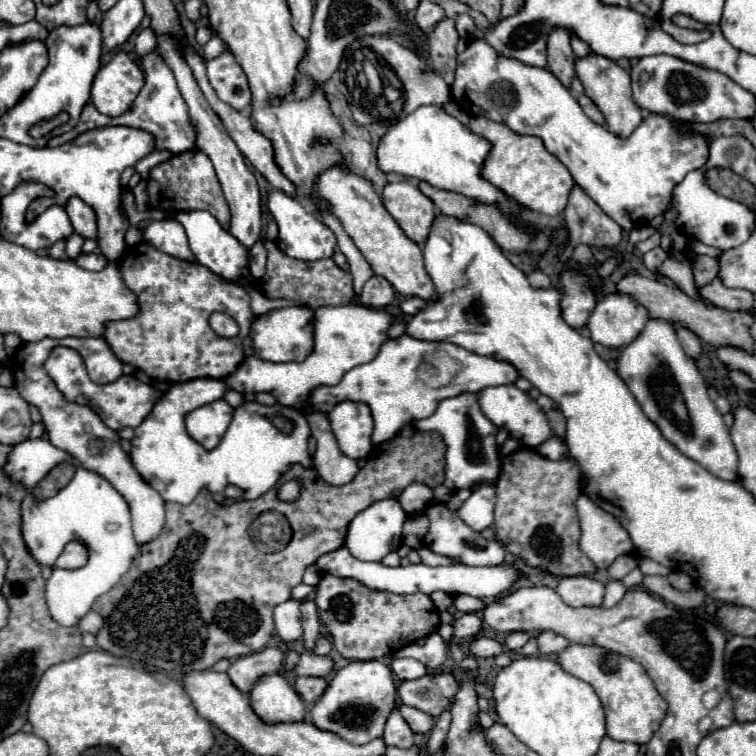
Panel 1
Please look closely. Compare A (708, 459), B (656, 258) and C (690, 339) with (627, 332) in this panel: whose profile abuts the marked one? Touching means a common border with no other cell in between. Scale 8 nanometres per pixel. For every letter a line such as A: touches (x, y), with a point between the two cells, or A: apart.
A: touches (635, 337)
B: apart
C: apart

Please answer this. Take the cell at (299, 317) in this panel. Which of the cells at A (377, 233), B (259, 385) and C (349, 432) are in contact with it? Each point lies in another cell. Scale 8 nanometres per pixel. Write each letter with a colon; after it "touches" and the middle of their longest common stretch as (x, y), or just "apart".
A: apart
B: touches (294, 361)
C: apart

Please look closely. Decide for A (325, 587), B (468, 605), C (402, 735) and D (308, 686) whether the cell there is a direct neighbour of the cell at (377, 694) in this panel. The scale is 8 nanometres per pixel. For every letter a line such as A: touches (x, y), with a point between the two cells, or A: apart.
A: touches (364, 660)
B: apart
C: touches (386, 720)
D: touches (320, 696)

